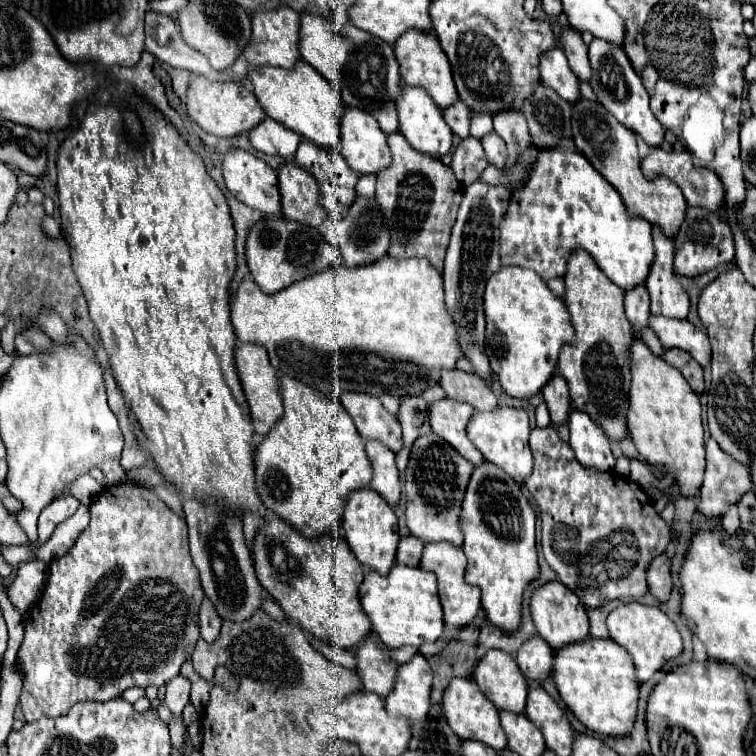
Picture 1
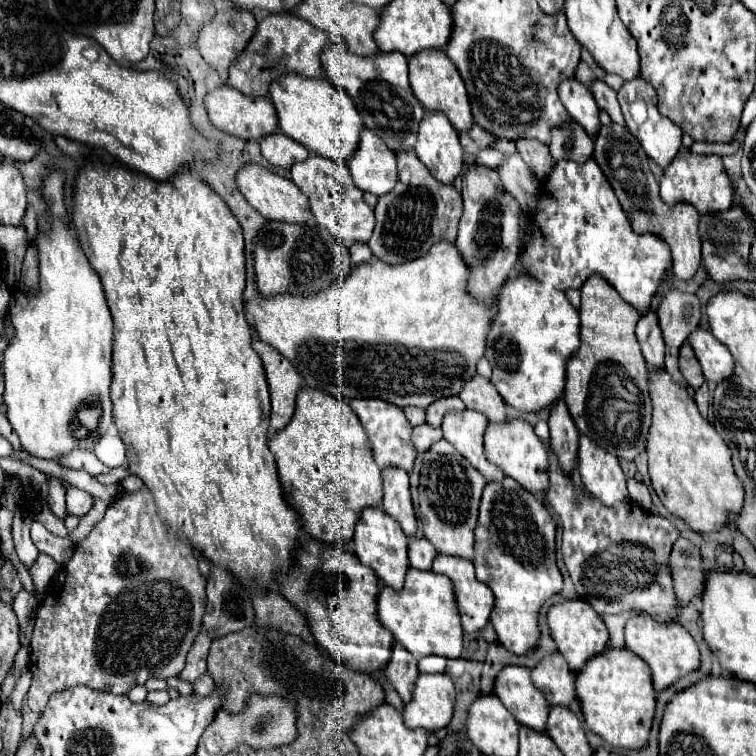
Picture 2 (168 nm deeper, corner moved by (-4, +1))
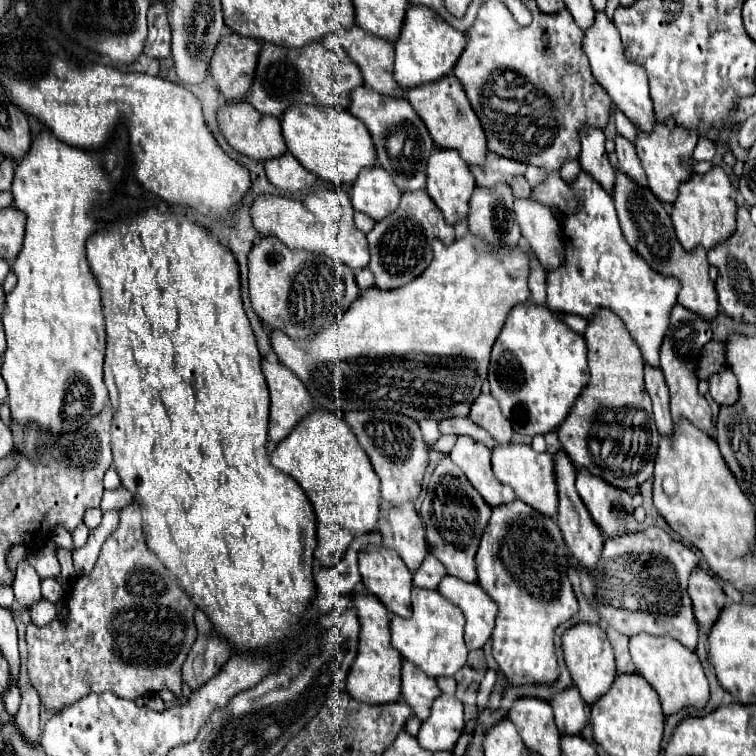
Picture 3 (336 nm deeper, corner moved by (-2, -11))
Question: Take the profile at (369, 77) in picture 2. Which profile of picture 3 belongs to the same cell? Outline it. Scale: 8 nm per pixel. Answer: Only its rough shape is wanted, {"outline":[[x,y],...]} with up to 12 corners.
{"outline":[[369,86],[347,110],[401,192],[425,188],[433,140],[405,96]]}

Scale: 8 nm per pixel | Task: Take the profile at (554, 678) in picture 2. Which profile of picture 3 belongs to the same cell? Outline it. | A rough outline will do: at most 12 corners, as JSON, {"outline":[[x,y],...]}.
{"outline":[[575,686],[557,692],[553,706],[561,734],[579,734],[589,710]]}

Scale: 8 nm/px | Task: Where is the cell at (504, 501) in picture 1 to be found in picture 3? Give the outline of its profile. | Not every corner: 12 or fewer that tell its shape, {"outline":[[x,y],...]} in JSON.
{"outline":[[521,500],[491,510],[475,564],[511,684],[559,676],[577,612],[567,546]]}

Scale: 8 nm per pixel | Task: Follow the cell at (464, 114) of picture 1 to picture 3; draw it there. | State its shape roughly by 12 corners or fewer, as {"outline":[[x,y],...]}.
{"outline":[[489,152],[483,166],[469,166],[477,186],[523,176],[525,164]]}

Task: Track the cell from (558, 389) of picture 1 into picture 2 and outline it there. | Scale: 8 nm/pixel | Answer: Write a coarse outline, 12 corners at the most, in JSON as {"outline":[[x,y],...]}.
{"outline":[[563,400],[551,406],[551,450],[571,476],[579,432]]}

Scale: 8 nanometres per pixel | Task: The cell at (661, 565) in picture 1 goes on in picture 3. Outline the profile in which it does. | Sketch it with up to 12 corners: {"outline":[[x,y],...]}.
{"outline":[[701,566],[687,592],[697,624],[711,626],[727,604],[719,580]]}

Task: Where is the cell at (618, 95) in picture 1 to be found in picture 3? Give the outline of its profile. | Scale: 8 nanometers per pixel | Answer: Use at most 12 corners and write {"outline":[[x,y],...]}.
{"outline":[[637,128],[649,188],[665,202],[693,174],[697,136]]}

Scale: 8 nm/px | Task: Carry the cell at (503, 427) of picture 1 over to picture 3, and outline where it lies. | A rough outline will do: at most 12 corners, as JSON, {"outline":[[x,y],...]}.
{"outline":[[529,444],[491,450],[493,474],[545,516],[557,512],[553,456]]}

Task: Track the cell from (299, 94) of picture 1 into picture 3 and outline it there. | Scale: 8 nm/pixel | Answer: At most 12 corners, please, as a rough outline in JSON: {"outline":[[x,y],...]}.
{"outline":[[291,106],[287,150],[315,176],[353,184],[377,162],[353,114]]}

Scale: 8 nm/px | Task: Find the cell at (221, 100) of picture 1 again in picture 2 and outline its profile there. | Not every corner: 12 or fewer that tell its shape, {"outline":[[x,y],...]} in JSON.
{"outline":[[237,88],[209,92],[209,120],[223,132],[261,140],[277,132],[269,98]]}

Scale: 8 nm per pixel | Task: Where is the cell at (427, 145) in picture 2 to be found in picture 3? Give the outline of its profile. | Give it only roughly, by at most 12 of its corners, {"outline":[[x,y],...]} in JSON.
{"outline":[[435,146],[427,192],[449,224],[463,220],[475,180],[459,152]]}

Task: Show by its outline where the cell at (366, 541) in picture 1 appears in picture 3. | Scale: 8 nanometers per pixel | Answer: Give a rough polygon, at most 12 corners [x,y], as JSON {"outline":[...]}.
{"outline":[[395,550],[359,552],[365,588],[409,618],[411,572]]}

